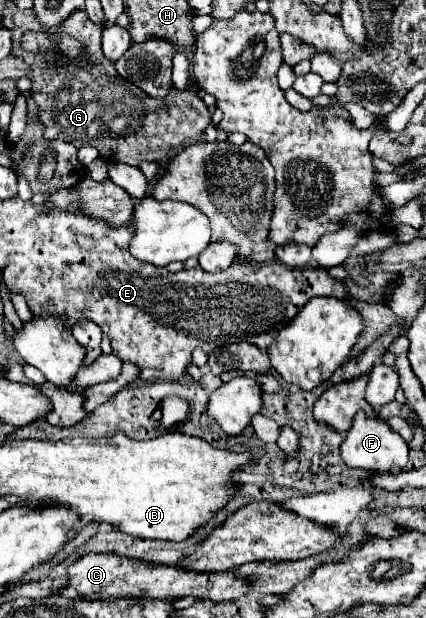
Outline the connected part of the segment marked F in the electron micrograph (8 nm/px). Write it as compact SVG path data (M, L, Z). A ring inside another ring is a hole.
M364 412L356 414L350 430L346 432L344 442L340 444L340 456L346 466L362 468L372 472L390 472L394 468L406 468L408 464L408 446L404 438L394 432L382 418L370 418Z

